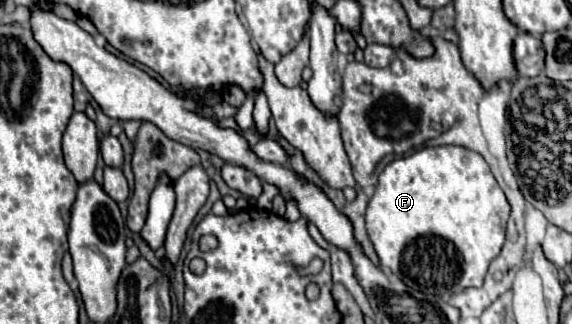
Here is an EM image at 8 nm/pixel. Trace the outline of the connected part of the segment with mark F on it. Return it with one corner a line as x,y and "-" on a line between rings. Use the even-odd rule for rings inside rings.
434,146
390,162
366,210
366,230
384,268
390,268
410,290
428,296
454,296
484,284
488,264
500,254
510,204
486,160
462,146

